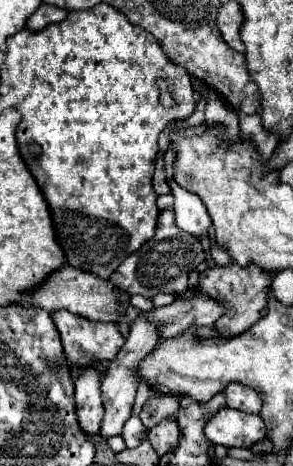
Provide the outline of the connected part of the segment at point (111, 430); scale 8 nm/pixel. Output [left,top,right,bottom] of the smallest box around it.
[100,315,160,439]

